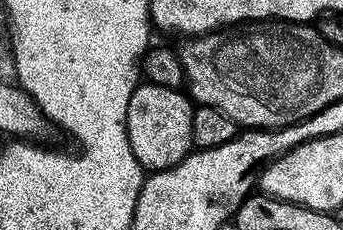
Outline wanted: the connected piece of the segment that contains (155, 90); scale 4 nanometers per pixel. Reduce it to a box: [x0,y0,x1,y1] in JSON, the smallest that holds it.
[127,84,194,171]

